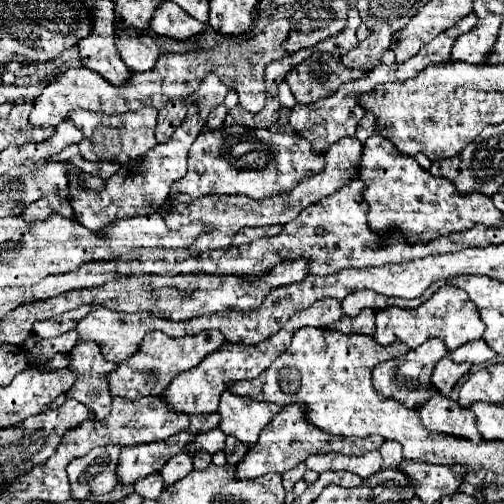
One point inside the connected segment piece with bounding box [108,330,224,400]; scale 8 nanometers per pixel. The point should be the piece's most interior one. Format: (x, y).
(161, 358)

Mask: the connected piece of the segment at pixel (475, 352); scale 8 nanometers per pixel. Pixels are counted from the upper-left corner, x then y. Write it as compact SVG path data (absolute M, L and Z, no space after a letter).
M476 340L476 342L468 342L468 344L448 352L448 356L454 362L482 364L482 362L488 362L488 360L496 358L496 352L490 352L490 348L488 348L488 344L484 340Z

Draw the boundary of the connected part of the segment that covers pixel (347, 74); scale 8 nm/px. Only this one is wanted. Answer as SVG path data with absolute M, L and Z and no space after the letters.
M318 52L294 66L294 70L286 74L286 82L290 84L296 102L312 104L314 100L332 96L342 84L366 74L368 72L362 72L360 68L346 68L336 56Z

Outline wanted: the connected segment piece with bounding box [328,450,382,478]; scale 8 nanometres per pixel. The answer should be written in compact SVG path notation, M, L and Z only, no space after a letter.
M376 450L368 452L364 456L342 456L338 452L332 452L332 456L328 456L328 462L332 462L332 466L346 466L348 472L354 472L362 478L368 478L380 470L382 456Z

